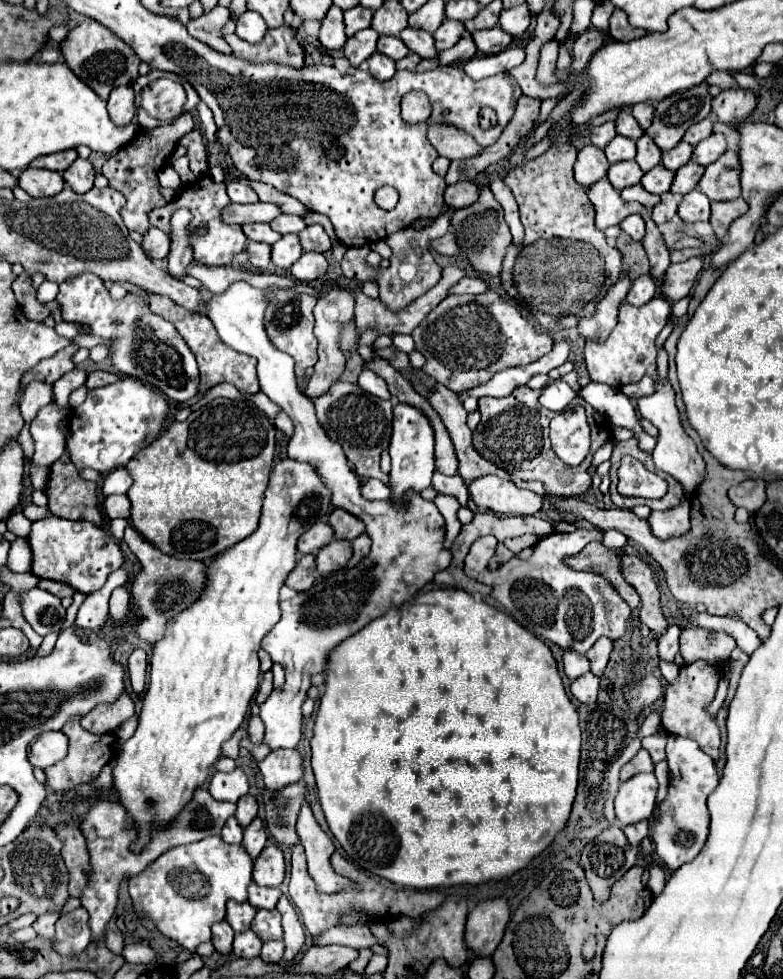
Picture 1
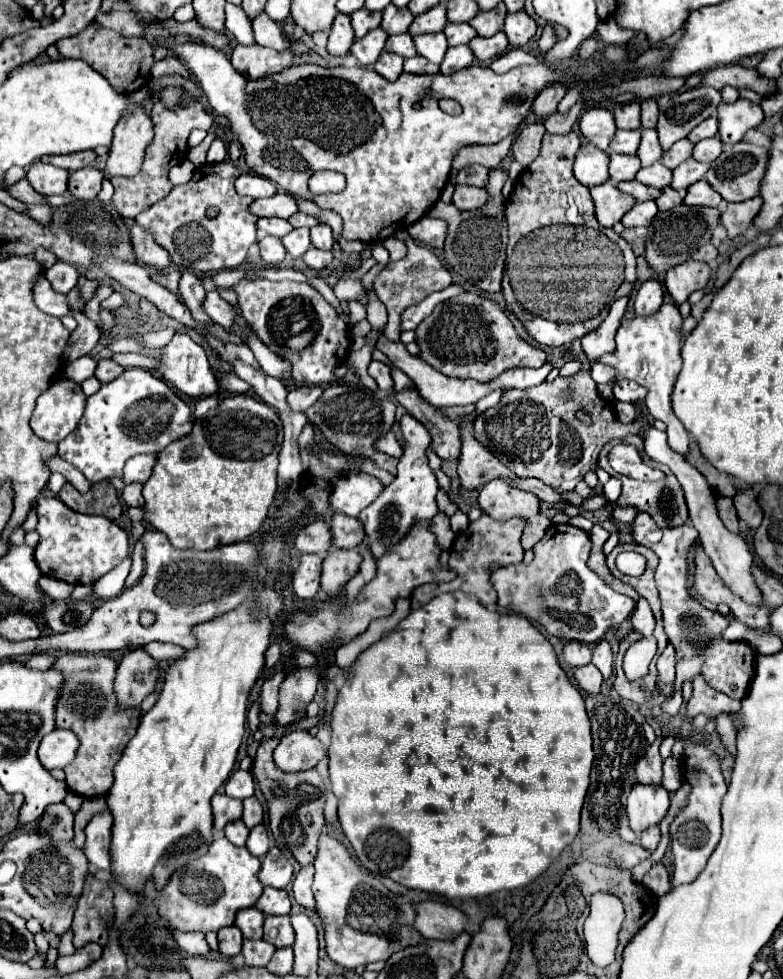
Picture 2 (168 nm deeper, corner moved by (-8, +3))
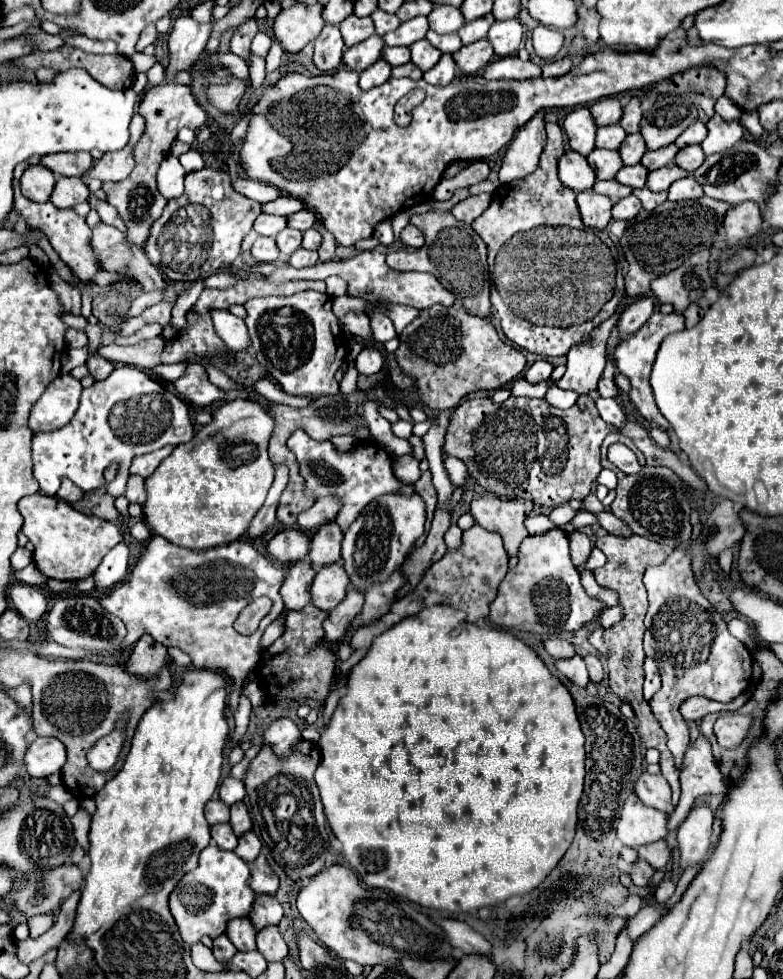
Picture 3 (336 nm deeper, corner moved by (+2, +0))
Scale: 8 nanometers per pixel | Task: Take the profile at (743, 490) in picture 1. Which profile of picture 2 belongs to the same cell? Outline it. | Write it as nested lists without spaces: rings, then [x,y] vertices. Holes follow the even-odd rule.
[[[743,490],[739,492],[735,498],[733,498],[733,504],[735,504],[735,510],[739,514],[739,518],[751,528],[751,530],[757,530],[761,520],[763,520],[763,512],[757,504],[757,494],[753,490]]]

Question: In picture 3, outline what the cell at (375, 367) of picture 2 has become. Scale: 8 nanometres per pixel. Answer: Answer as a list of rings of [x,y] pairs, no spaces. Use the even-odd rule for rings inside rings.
[[[365,347],[359,353],[359,357],[355,359],[355,365],[357,365],[357,371],[361,375],[369,377],[369,375],[375,375],[375,373],[379,373],[383,369],[385,357],[383,357],[383,353],[377,347]]]

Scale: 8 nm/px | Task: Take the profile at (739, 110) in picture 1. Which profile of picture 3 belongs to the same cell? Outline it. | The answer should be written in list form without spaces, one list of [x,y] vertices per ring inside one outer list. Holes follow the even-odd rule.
[[[717,113],[709,119],[707,129],[709,129],[709,135],[701,143],[705,155],[721,153],[721,151],[733,147],[743,137],[743,127],[739,121],[725,121]]]

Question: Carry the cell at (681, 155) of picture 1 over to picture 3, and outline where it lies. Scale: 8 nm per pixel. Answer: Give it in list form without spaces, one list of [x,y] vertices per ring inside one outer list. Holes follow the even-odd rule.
[[[669,145],[669,147],[661,147],[657,151],[647,151],[645,157],[641,159],[641,163],[649,169],[649,171],[655,171],[655,169],[661,169],[669,163],[675,163],[675,155],[677,155],[677,145]]]

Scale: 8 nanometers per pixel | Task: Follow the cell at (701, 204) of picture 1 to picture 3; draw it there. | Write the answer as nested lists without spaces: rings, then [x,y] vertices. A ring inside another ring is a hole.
[[[685,177],[685,179],[679,179],[675,181],[671,187],[669,187],[669,201],[683,201],[683,199],[697,199],[697,197],[703,197],[703,189],[701,185],[693,179],[693,177]]]

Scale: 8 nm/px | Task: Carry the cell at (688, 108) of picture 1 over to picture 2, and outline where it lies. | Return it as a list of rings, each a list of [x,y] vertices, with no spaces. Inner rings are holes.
[[[697,86],[659,100],[659,144],[669,150],[705,118],[709,118],[721,102],[721,94],[709,86]]]

